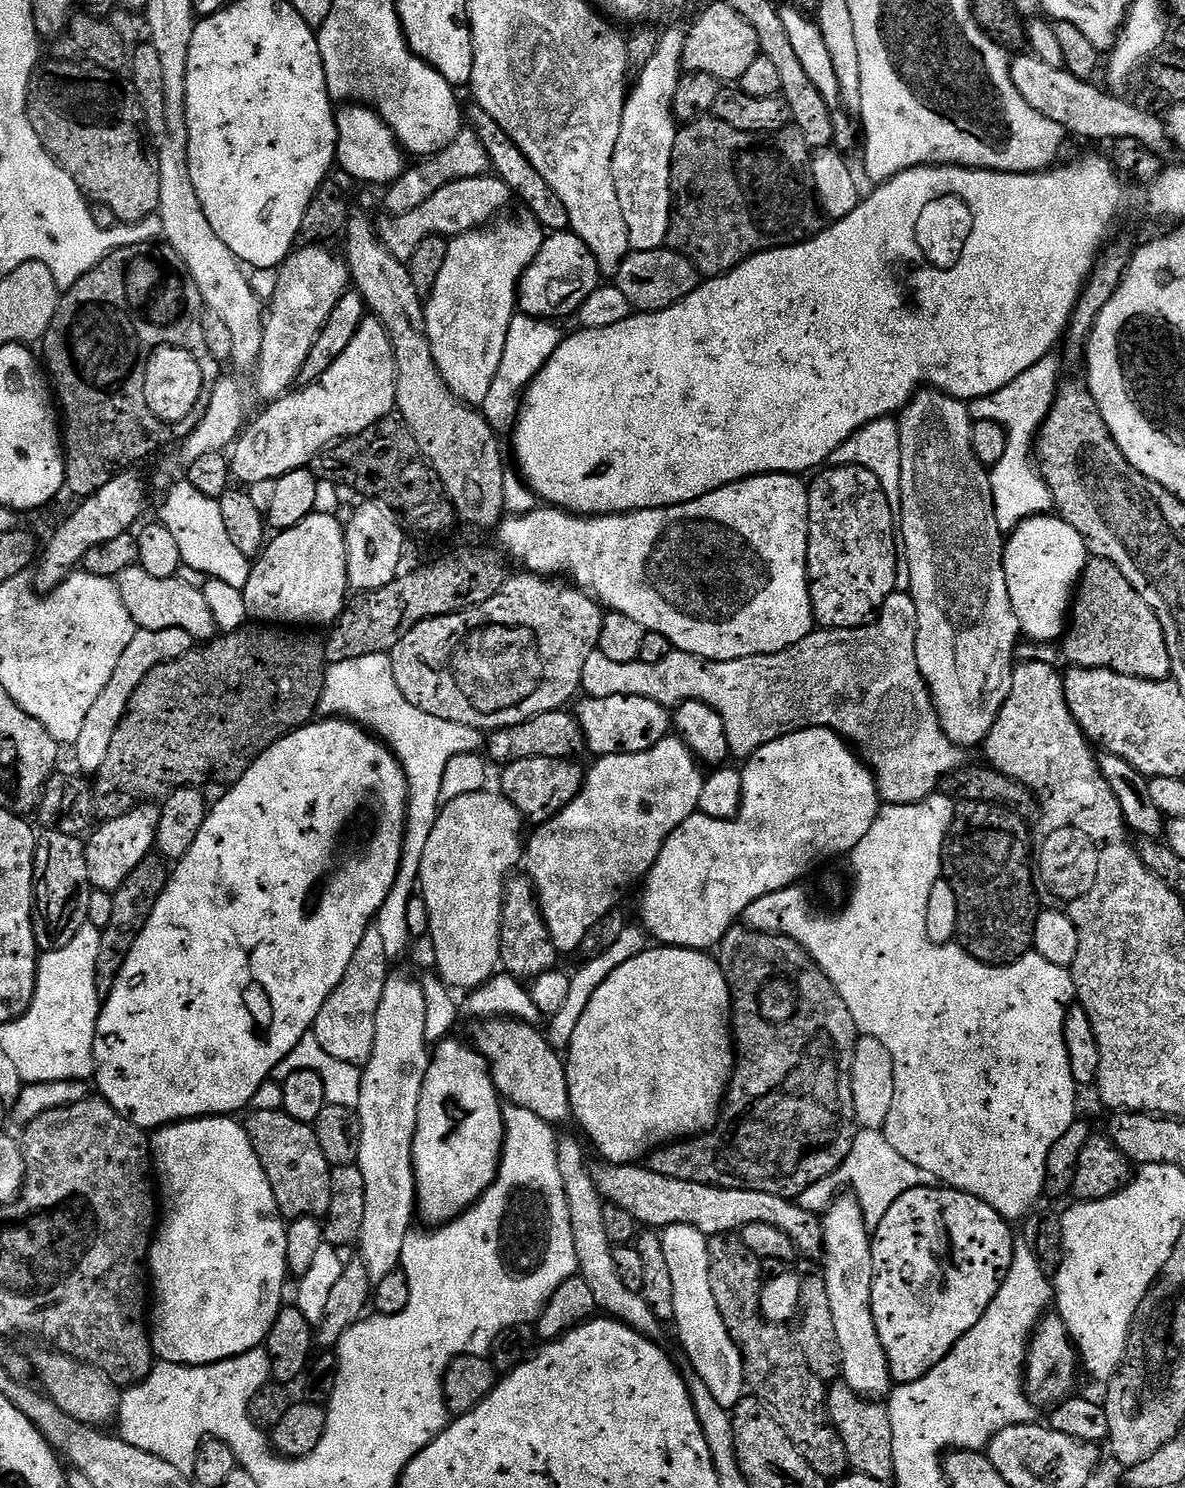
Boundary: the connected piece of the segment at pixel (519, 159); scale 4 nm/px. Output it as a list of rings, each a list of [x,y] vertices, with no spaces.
[[[472,106],[469,112],[467,109],[466,116],[472,119],[471,131],[476,132],[482,146],[486,146],[491,171],[499,180],[506,182],[517,201],[521,200],[528,207],[525,209],[535,217],[541,229],[549,233],[569,231],[570,214],[565,204],[558,199],[558,194],[554,194],[554,190],[550,190],[550,182],[546,182],[546,178],[542,178],[542,174],[538,174],[538,170],[534,170],[534,166],[524,157],[522,150],[518,150],[506,130],[502,130],[502,126],[498,126],[498,122],[494,122],[494,118],[490,118],[490,114],[478,106]]]

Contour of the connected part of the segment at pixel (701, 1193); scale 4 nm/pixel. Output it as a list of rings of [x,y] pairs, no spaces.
[[[600,1162],[600,1165],[592,1168],[592,1177],[605,1202],[622,1206],[622,1210],[634,1214],[637,1225],[645,1229],[663,1230],[675,1224],[685,1224],[694,1226],[694,1230],[711,1238],[739,1233],[740,1229],[751,1226],[753,1222],[766,1222],[768,1226],[778,1226],[783,1233],[790,1234],[801,1257],[823,1257],[823,1219],[817,1213],[802,1210],[795,1199],[766,1194],[762,1190],[719,1188],[698,1182],[682,1182],[682,1178],[666,1178],[653,1172],[651,1167],[639,1163]]]

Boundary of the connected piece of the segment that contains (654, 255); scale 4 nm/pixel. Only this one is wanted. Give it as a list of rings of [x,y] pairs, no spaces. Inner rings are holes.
[[[665,246],[655,250],[629,252],[614,278],[614,283],[622,290],[622,294],[626,294],[637,313],[661,312],[686,299],[695,288],[700,287],[702,277],[688,257]]]

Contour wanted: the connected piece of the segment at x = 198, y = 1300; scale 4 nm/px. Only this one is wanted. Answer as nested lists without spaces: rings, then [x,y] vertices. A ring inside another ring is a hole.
[[[205,1116],[199,1120],[181,1120],[179,1124],[167,1124],[164,1128],[155,1129],[151,1133],[150,1143],[152,1145],[152,1155],[154,1157],[154,1172],[158,1177],[158,1192],[162,1200],[162,1208],[168,1211],[168,1217],[163,1217],[162,1226],[157,1227],[152,1237],[152,1248],[148,1252],[148,1259],[146,1261],[147,1271],[150,1273],[150,1335],[152,1337],[152,1350],[157,1361],[165,1364],[187,1364],[189,1368],[197,1368],[203,1364],[217,1364],[223,1360],[229,1360],[235,1356],[243,1356],[245,1352],[249,1352],[252,1348],[259,1348],[267,1341],[268,1332],[274,1326],[274,1318],[279,1314],[282,1301],[280,1299],[284,1296],[284,1279],[289,1279],[290,1273],[288,1271],[288,1259],[286,1258],[286,1234],[288,1233],[286,1221],[280,1215],[280,1208],[276,1205],[274,1198],[274,1190],[270,1190],[270,1182],[266,1178],[266,1170],[262,1170],[262,1162],[258,1162],[258,1154],[254,1150],[254,1146],[248,1137],[248,1129],[243,1123],[240,1124],[236,1118],[229,1118],[228,1116]],[[176,1132],[176,1164],[172,1164],[172,1135]]]

